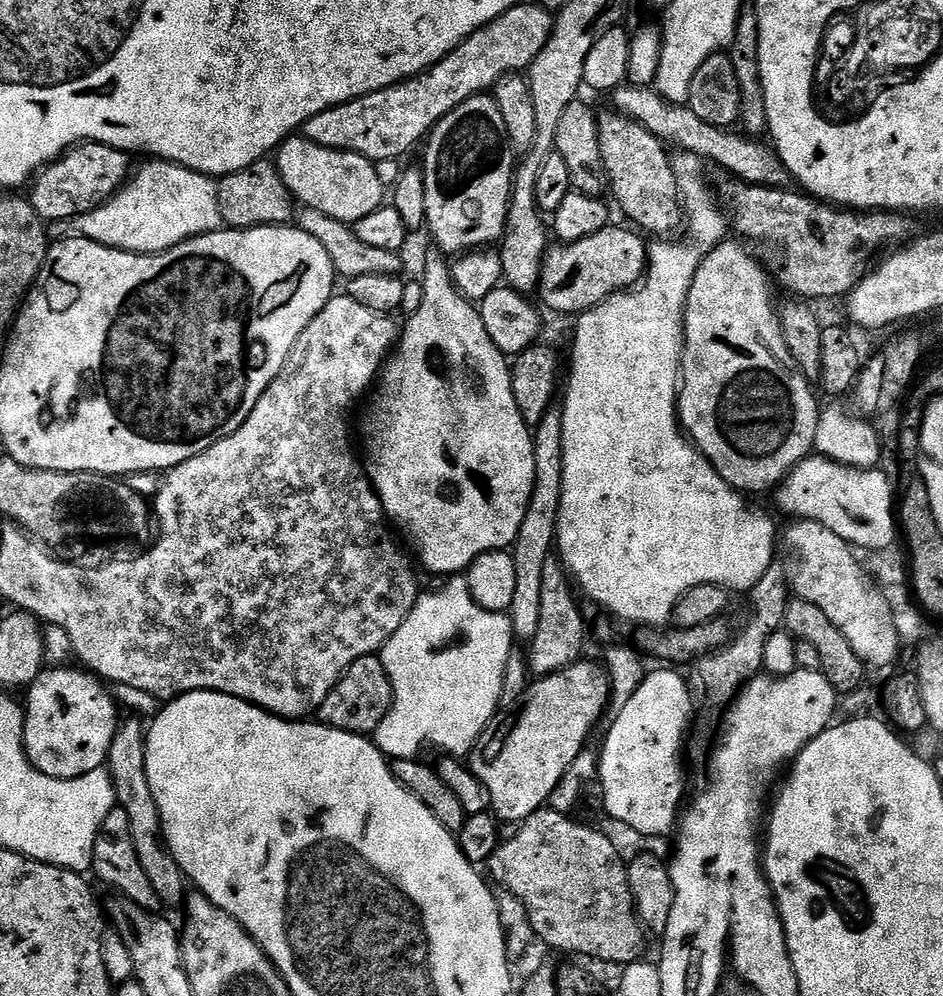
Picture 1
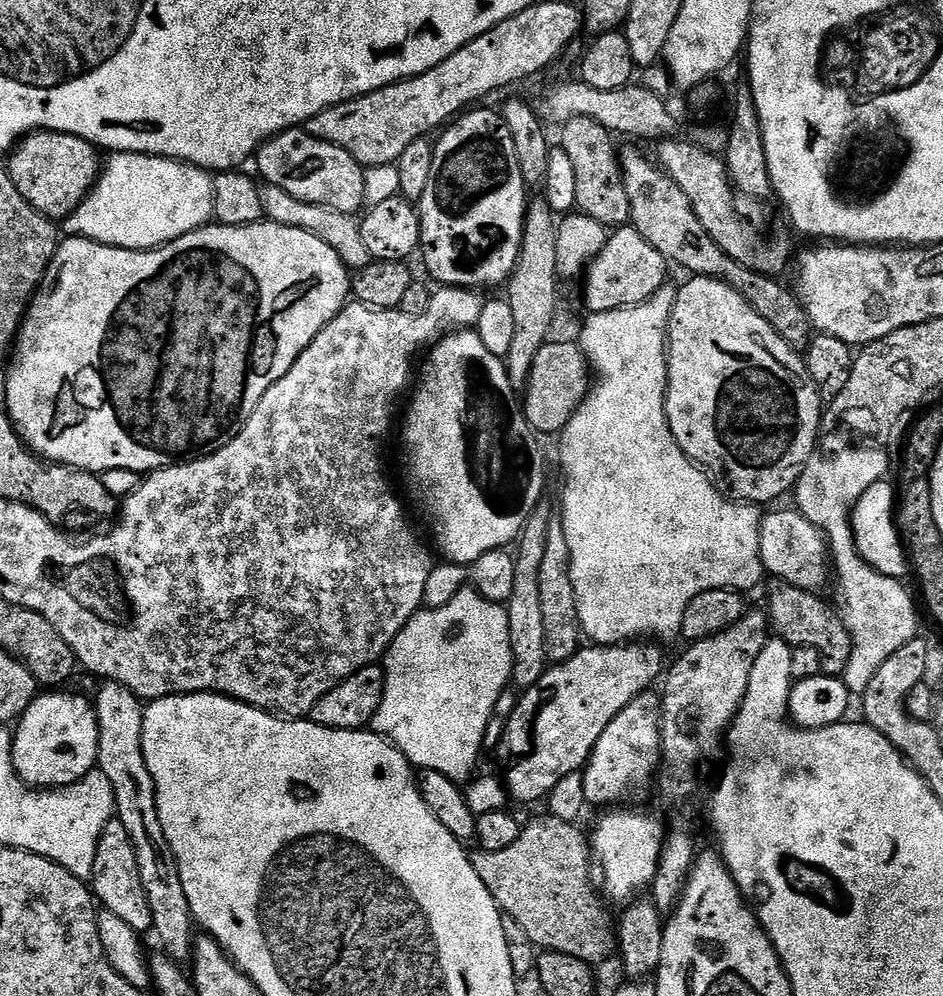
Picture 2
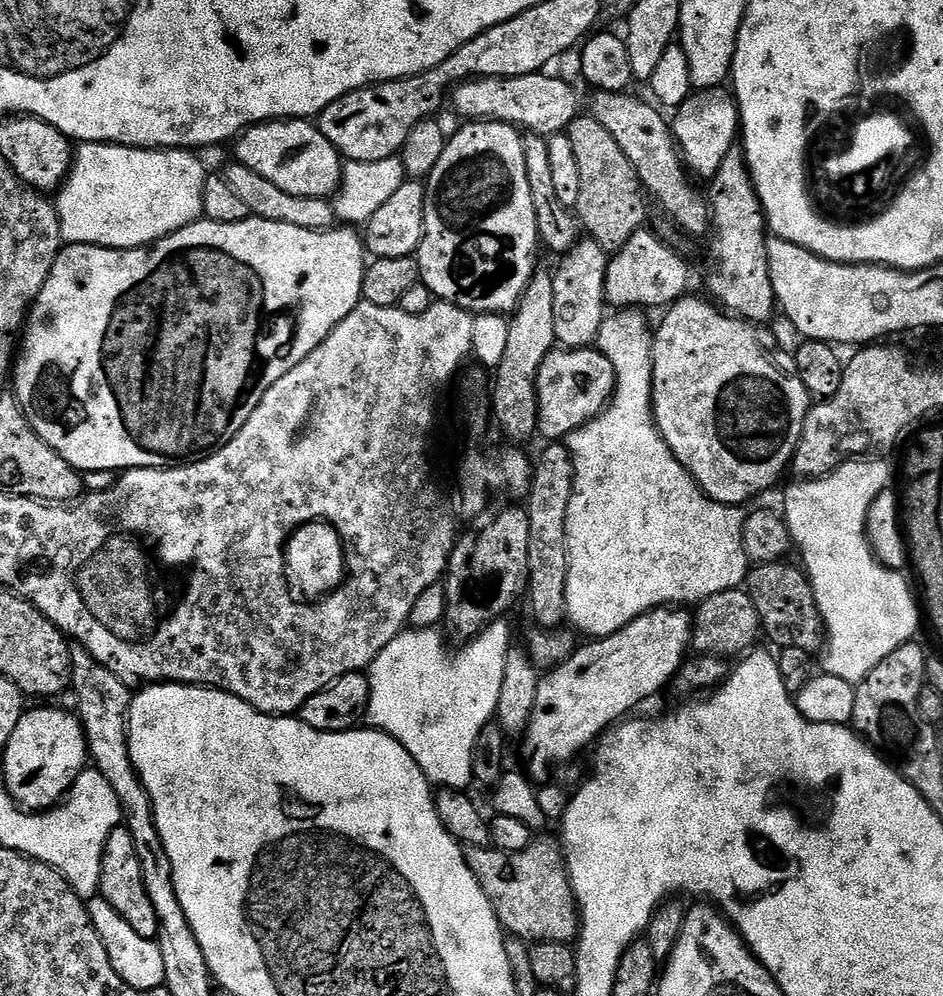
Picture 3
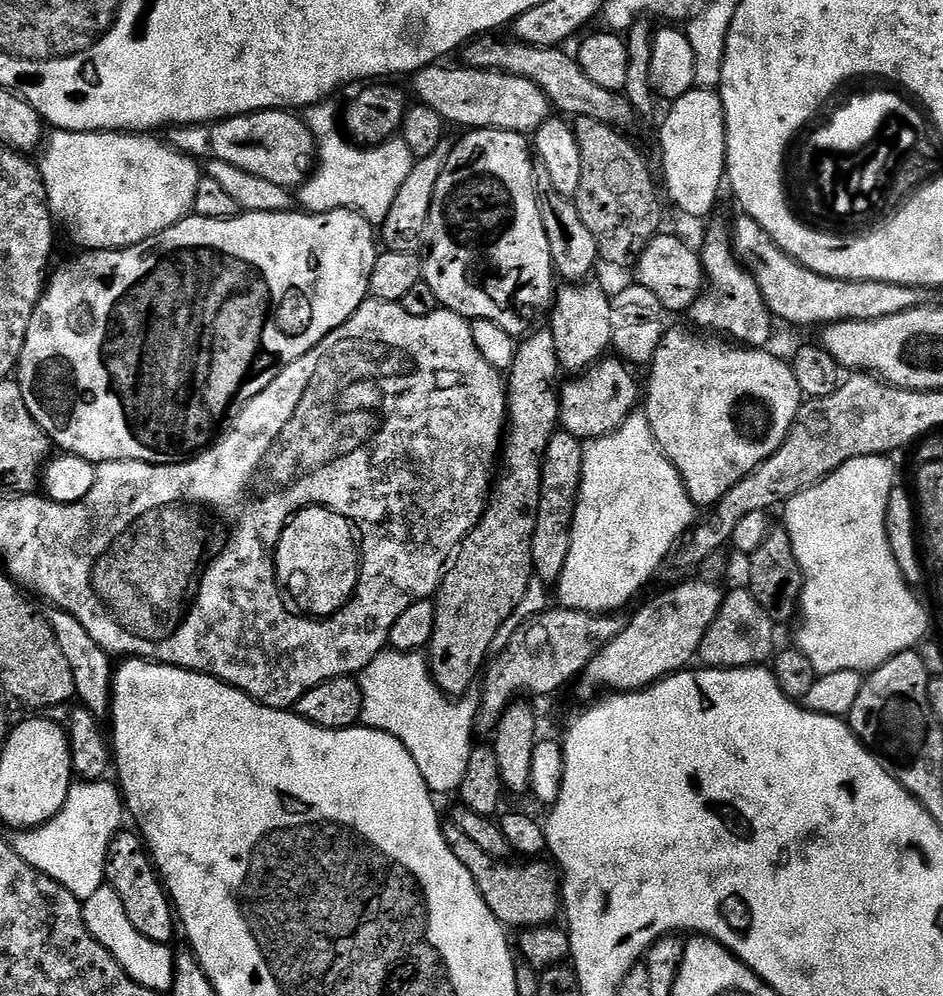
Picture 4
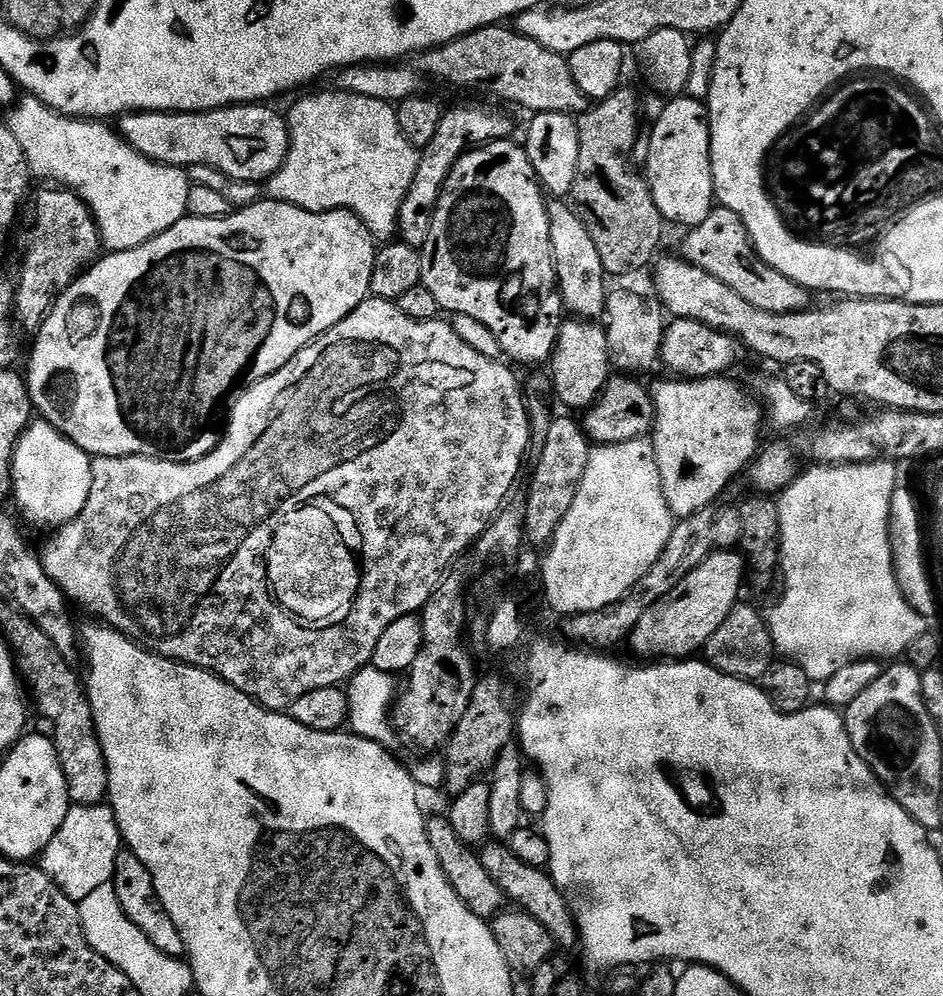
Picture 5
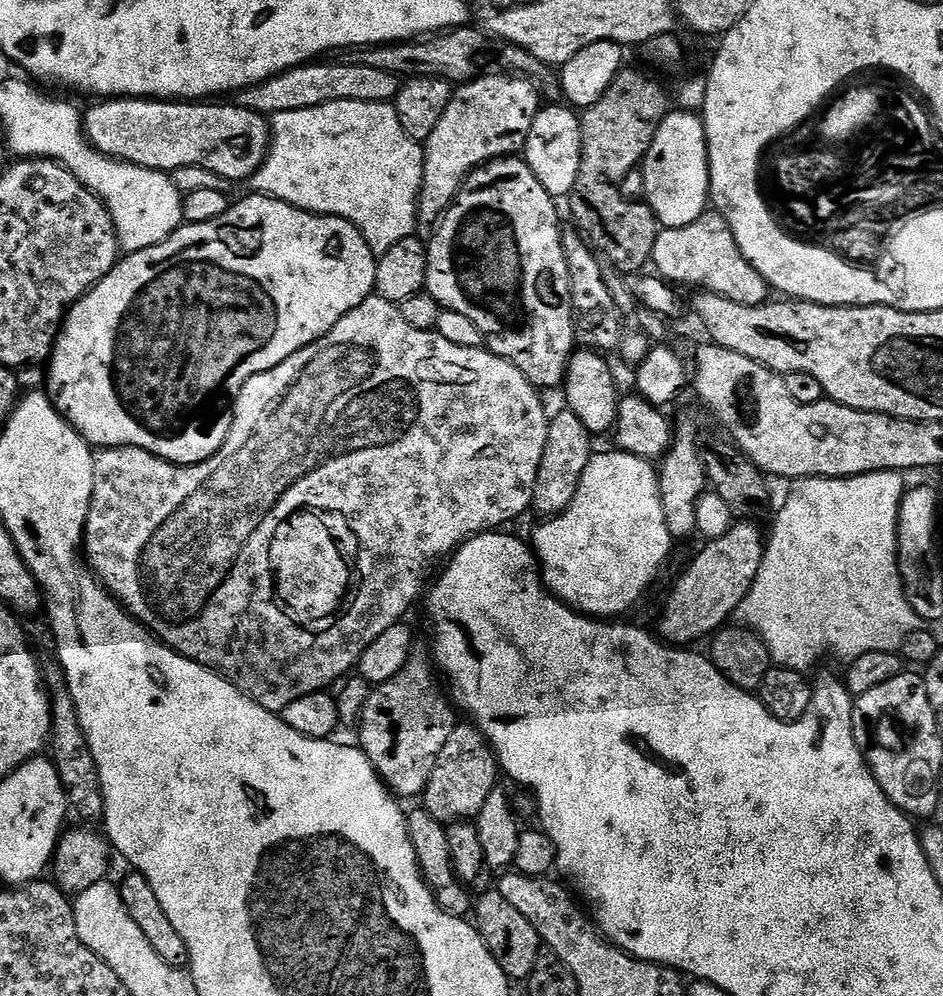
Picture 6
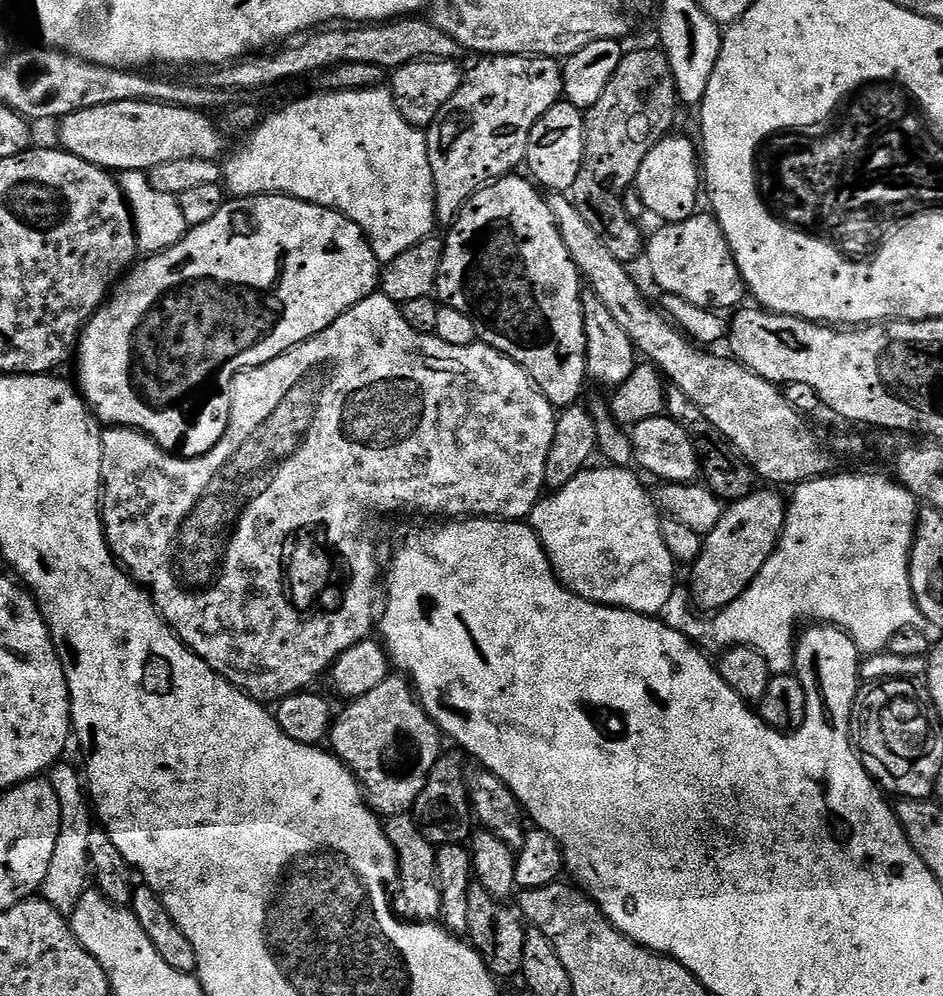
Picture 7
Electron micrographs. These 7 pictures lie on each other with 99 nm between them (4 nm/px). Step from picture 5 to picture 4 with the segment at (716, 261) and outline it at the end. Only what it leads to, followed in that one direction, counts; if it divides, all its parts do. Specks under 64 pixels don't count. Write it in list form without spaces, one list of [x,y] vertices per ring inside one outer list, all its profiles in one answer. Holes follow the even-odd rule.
[[[737,215],[736,225],[731,225],[732,250],[737,260],[748,269],[748,273],[758,282],[762,298],[777,321],[797,324],[800,328],[812,328],[815,324],[827,326],[843,320],[877,320],[890,318],[892,314],[902,314],[917,307],[917,289],[883,284],[873,280],[835,280],[806,270],[794,258],[790,258],[754,222],[754,218]]]

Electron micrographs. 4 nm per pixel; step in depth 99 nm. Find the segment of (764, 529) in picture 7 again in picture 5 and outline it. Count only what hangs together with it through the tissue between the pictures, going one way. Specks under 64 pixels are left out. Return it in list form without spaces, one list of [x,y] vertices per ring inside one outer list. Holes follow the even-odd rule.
[[[713,550],[666,598],[654,602],[642,614],[642,622],[633,630],[630,645],[648,662],[675,662],[695,657],[710,642],[710,634],[726,622],[730,610],[741,603],[740,587],[744,580],[746,584],[746,561],[739,551]]]

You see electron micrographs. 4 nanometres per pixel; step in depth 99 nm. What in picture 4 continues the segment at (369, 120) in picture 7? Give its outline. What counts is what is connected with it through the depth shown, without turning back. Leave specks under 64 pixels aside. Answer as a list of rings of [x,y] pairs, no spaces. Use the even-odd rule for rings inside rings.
[[[332,102],[312,104],[303,113],[302,119],[316,140],[316,166],[312,175],[298,189],[299,207],[310,213],[333,212],[345,208],[366,218],[373,226],[383,224],[386,214],[390,214],[390,206],[398,195],[398,190],[406,183],[406,177],[412,169],[414,157],[410,154],[410,146],[406,146],[403,138],[385,140],[383,144],[375,146],[353,144],[342,131],[338,123],[338,108]]]

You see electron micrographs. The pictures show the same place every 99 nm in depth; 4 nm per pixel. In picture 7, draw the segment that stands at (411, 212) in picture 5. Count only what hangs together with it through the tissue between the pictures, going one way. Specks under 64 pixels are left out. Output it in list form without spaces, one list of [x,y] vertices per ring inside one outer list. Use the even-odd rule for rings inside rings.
[[[489,56],[477,59],[477,64],[467,69],[462,86],[438,114],[438,118],[426,129],[430,174],[434,174],[434,198],[436,222],[450,226],[458,218],[462,206],[479,188],[485,188],[494,180],[515,173],[525,163],[528,154],[530,130],[563,97],[564,69],[561,61],[545,56]]]

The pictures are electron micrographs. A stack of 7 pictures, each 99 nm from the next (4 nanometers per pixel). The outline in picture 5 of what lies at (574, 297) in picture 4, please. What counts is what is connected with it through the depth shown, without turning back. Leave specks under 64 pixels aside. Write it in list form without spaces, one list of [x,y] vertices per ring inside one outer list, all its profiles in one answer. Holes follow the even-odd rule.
[[[579,318],[565,319],[560,328],[560,337],[556,343],[556,350],[550,361],[550,384],[554,389],[554,396],[565,404],[565,409],[587,410],[596,403],[610,377],[614,367],[612,355],[608,347],[608,333],[599,323]]]

